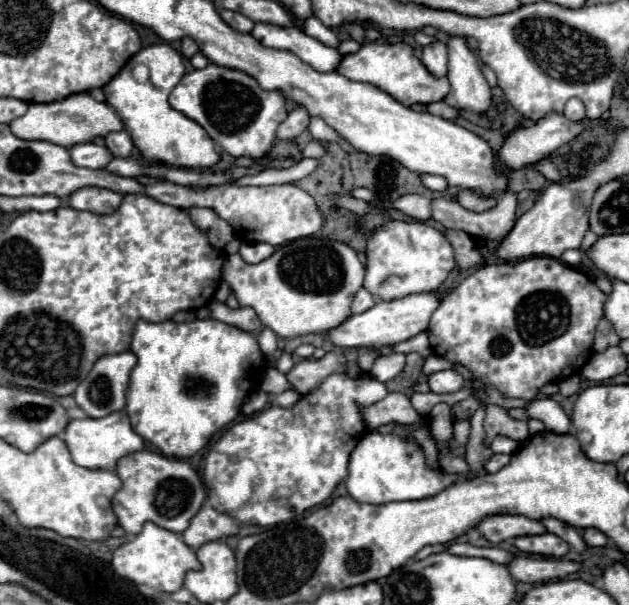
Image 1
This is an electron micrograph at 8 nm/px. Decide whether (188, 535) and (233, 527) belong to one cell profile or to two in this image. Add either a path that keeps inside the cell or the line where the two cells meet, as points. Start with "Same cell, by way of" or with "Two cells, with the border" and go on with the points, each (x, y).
Same cell, by way of (191, 532)

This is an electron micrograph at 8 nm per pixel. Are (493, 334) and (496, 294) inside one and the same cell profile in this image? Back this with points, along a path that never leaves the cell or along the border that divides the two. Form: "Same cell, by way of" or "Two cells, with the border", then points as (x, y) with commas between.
Same cell, by way of (497, 315)

